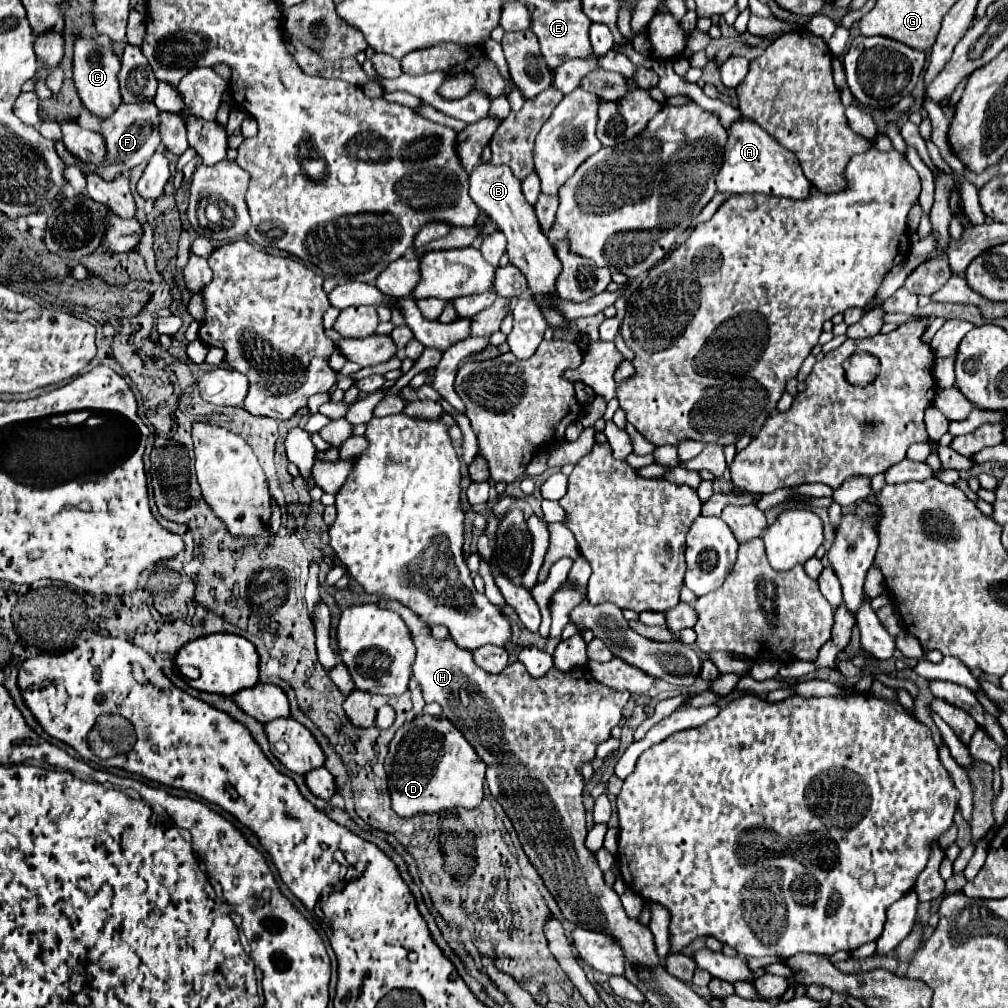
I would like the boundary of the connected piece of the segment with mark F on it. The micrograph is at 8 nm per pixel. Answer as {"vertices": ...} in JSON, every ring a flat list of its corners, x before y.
{"vertices":[[154,99,138,101,138,103,122,103,114,111,114,115,110,115,108,119,102,121,102,135,106,139,106,165,102,165,102,167,94,167,94,165,88,165,84,161,70,157,68,149,60,141,54,141,54,147,66,165,78,163,82,167,82,171,90,169,90,171,96,171,104,179,114,179,116,175,126,173,128,169,142,163,144,159,150,159,152,153,160,147,160,143,162,143,160,141,160,109,154,105]]}

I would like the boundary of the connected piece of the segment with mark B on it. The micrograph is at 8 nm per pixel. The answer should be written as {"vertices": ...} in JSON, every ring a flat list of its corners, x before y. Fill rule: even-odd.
{"vertices":[[482,161,480,165,474,167,472,175,470,175,470,197,474,199,474,203,492,217,492,221,500,227,502,233,494,233,492,237,482,239,480,243,480,251,486,257,486,261,494,267,498,267,498,261,502,257,502,253,508,249,510,255,510,263,516,265,524,277,528,279,528,287,542,311,542,315,546,317,548,325,552,327,560,327,566,325,566,319,556,311,546,307,544,299,556,289,556,277,562,269,560,259,556,257,554,247,550,245,548,237,544,235,544,231,538,225,534,207,522,197,522,189,520,189,520,181,510,173,508,165,490,165,490,161],[506,239,508,239,508,247,506,247]]}

